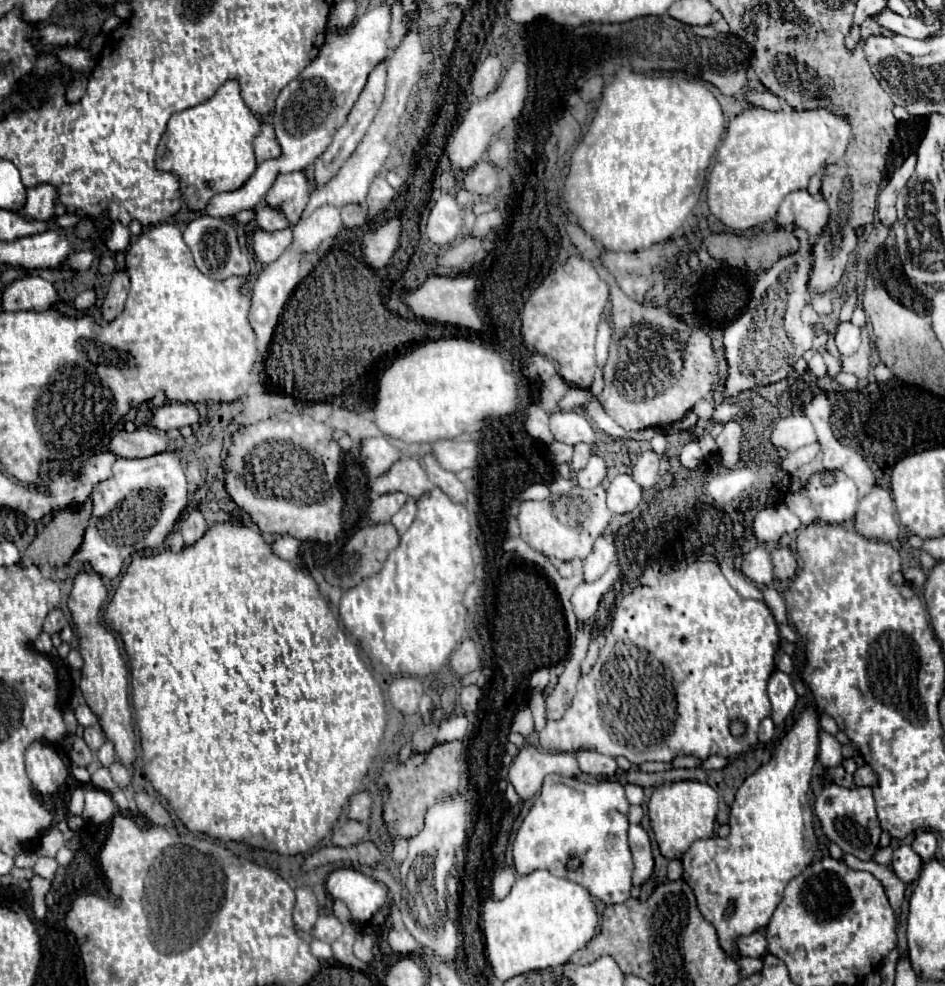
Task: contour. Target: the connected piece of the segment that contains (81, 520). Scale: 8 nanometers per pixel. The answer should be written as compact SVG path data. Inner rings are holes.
M88 500L80 510L58 512L50 524L34 538L34 542L24 552L20 566L64 566L80 550L84 540L84 530L88 526L92 512L92 502Z

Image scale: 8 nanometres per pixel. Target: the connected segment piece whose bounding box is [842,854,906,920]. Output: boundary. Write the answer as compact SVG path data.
M844 854L842 860L854 870L866 870L866 872L874 874L874 878L878 878L882 882L882 886L886 890L886 896L890 900L890 906L896 912L898 920L900 920L900 908L902 908L902 902L904 902L906 884L892 872L892 868L884 866L884 864L876 864L876 862L862 862L862 860L854 858L852 854Z

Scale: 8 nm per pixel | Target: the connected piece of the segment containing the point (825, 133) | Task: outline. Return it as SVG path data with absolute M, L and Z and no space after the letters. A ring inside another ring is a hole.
M748 108L738 114L726 130L726 138L722 140L718 154L714 158L714 166L708 176L708 208L710 212L730 230L746 232L762 222L774 220L780 202L786 194L794 190L806 190L810 176L822 172L828 164L838 162L850 140L850 124L846 118L838 118L826 110L806 110L796 112L792 108L784 108L780 112L768 112L764 108Z

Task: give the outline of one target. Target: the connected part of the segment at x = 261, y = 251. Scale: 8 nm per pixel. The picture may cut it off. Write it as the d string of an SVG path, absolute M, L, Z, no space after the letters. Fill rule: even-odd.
M254 230L254 254L260 260L260 264L270 264L278 260L292 242L292 230L276 230L276 232L264 232L264 230Z

